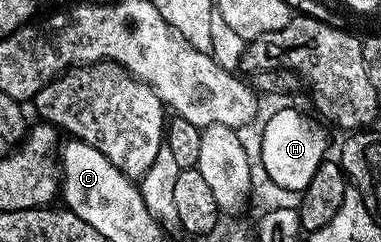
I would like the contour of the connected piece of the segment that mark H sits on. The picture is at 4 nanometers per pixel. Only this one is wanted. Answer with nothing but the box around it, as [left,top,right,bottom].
[260,107,328,193]

